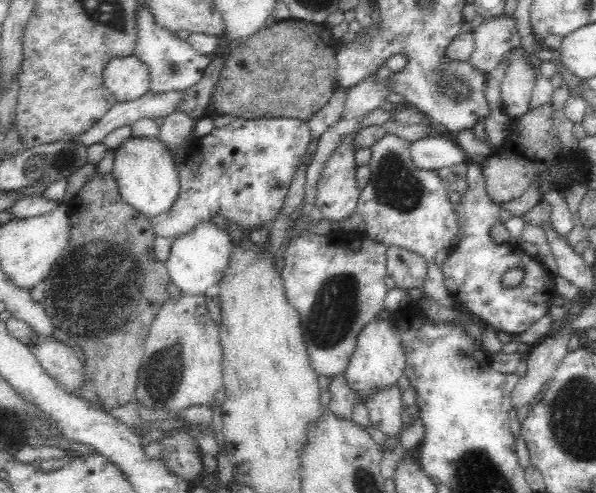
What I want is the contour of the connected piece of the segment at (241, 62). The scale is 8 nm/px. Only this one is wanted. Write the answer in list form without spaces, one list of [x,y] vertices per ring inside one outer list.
[[[284,19],[271,27],[260,29],[258,33],[236,44],[225,58],[224,67],[212,92],[212,108],[221,115],[232,118],[296,118],[306,121],[322,106],[326,106],[332,93],[338,88],[336,72],[336,49],[338,40],[331,34],[331,28],[324,23],[311,23],[300,19]]]

